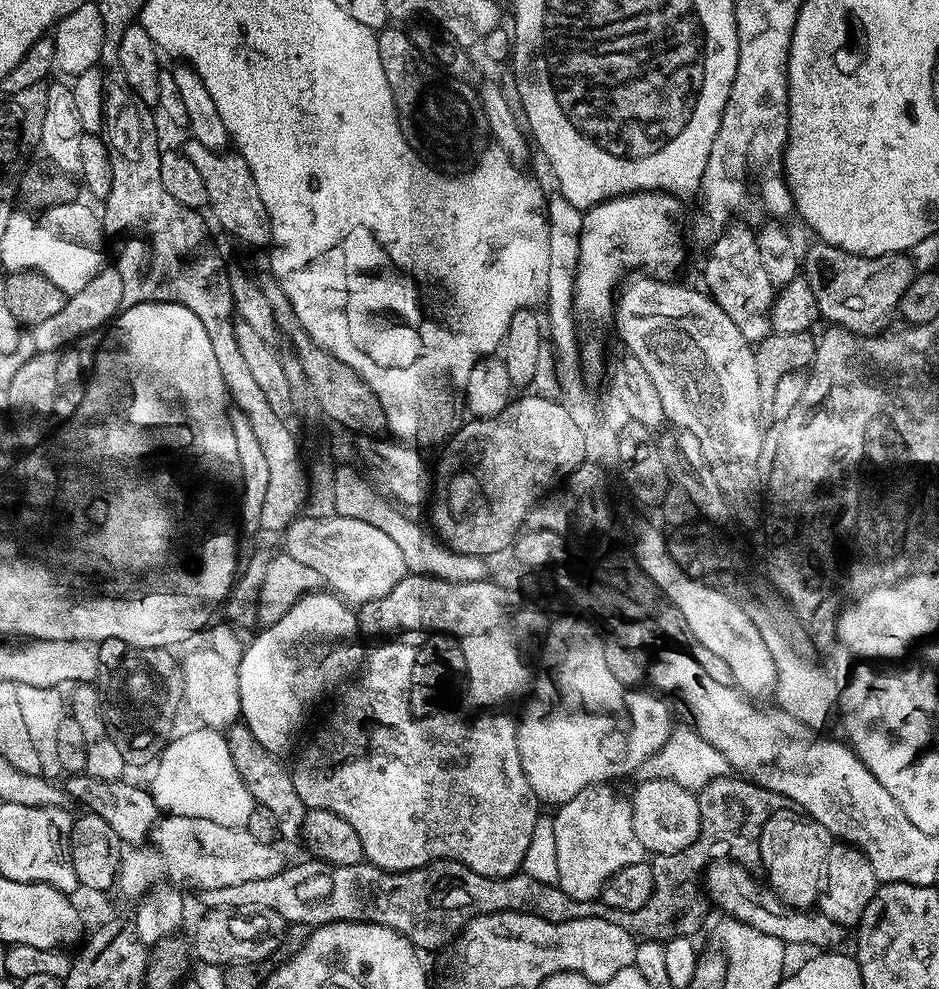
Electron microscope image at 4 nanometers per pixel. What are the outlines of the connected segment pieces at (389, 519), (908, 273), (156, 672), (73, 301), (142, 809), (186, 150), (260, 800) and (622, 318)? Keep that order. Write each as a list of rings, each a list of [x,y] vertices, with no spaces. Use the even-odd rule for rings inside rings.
[[[340,464],[335,467],[333,478],[333,496],[335,515],[355,518],[383,531],[401,551],[407,573],[416,576],[438,577],[444,581],[470,582],[485,579],[489,564],[481,556],[462,555],[444,547],[429,531],[423,532],[414,521],[402,516],[393,503],[383,495],[379,496],[352,464]]]
[[[816,242],[808,253],[803,253],[802,276],[814,294],[820,316],[828,319],[829,325],[845,328],[860,336],[874,336],[893,323],[892,315],[897,315],[902,294],[906,294],[906,286],[910,286],[912,277],[917,275],[918,268],[912,265],[912,258],[902,252],[891,252],[885,256],[859,256],[838,246]]]
[[[133,648],[125,653],[99,689],[104,702],[104,724],[114,742],[118,742],[125,765],[132,769],[159,761],[161,752],[173,739],[172,727],[184,704],[184,687],[177,657],[172,657],[169,649]]]
[[[105,266],[98,274],[94,274],[94,278],[90,278],[90,282],[86,282],[86,286],[82,286],[82,290],[71,293],[65,299],[62,310],[58,310],[58,314],[31,325],[33,344],[31,347],[38,352],[53,352],[59,348],[75,345],[72,344],[75,340],[80,340],[83,336],[98,331],[100,327],[103,329],[109,322],[115,321],[125,304],[126,293],[122,274],[114,266]]]
[[[72,774],[67,777],[68,781],[63,781],[62,787],[69,797],[72,796],[81,804],[84,812],[98,814],[98,818],[103,818],[109,826],[114,829],[114,834],[118,834],[121,845],[140,846],[149,839],[150,833],[156,826],[156,821],[161,819],[160,808],[154,802],[151,791],[147,787],[139,788],[136,784],[131,784],[128,778],[122,780],[103,780],[94,778],[87,774]]]
[[[189,139],[187,143],[183,145],[182,151],[202,174],[206,193],[209,194],[207,207],[212,210],[211,219],[216,219],[230,235],[237,236],[242,243],[252,248],[267,249],[272,243],[272,227],[266,206],[262,206],[262,194],[258,194],[254,174],[250,174],[250,166],[246,166],[244,159],[235,151],[215,152],[194,139]]]
[[[237,722],[227,729],[228,745],[230,746],[230,758],[234,758],[234,766],[246,786],[250,790],[253,801],[259,807],[270,810],[274,814],[274,819],[278,821],[278,830],[283,839],[301,839],[304,830],[304,813],[306,811],[302,798],[298,798],[298,790],[294,790],[292,773],[286,767],[277,753],[266,750],[254,734],[250,734],[248,725]]]
[[[636,274],[623,281],[619,289],[614,305],[614,325],[620,331],[620,340],[625,344],[627,355],[638,358],[642,362],[642,367],[646,369],[646,374],[654,381],[654,390],[658,390],[658,398],[662,398],[662,410],[664,419],[669,425],[677,424],[680,432],[689,431],[698,438],[697,446],[705,461],[712,460],[713,465],[722,464],[725,460],[739,460],[741,458],[756,458],[760,452],[760,407],[762,401],[758,394],[758,374],[754,374],[754,348],[748,343],[746,338],[742,338],[742,330],[730,322],[726,310],[712,301],[712,297],[703,291],[695,292],[692,288],[687,288],[684,284],[672,284],[671,279],[657,280],[652,274]]]

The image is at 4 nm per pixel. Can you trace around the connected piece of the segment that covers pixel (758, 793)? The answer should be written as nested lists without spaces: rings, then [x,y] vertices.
[[[729,774],[716,778],[698,794],[700,801],[700,833],[698,838],[686,850],[678,850],[678,854],[651,857],[654,888],[650,898],[640,910],[623,912],[600,903],[599,899],[575,900],[570,898],[556,884],[543,884],[538,878],[530,878],[524,871],[514,876],[498,878],[483,876],[457,860],[433,860],[432,863],[415,868],[409,872],[387,872],[367,862],[350,866],[333,866],[325,860],[308,858],[305,864],[285,866],[274,878],[258,878],[258,882],[241,882],[239,886],[222,886],[218,890],[200,892],[198,898],[205,909],[214,908],[265,908],[274,910],[288,924],[306,924],[319,926],[334,922],[354,922],[355,924],[377,924],[393,928],[402,934],[414,947],[425,953],[443,950],[455,940],[456,935],[467,926],[475,916],[485,916],[491,912],[524,912],[537,916],[546,922],[574,922],[578,918],[602,918],[606,922],[614,922],[614,926],[622,926],[630,935],[640,940],[659,940],[661,942],[679,936],[695,937],[696,931],[704,924],[705,897],[701,889],[692,885],[692,879],[699,877],[713,860],[722,860],[733,855],[735,848],[744,848],[747,844],[755,845],[760,839],[762,826],[775,812],[783,812],[790,802],[782,794],[760,788],[751,780]]]

